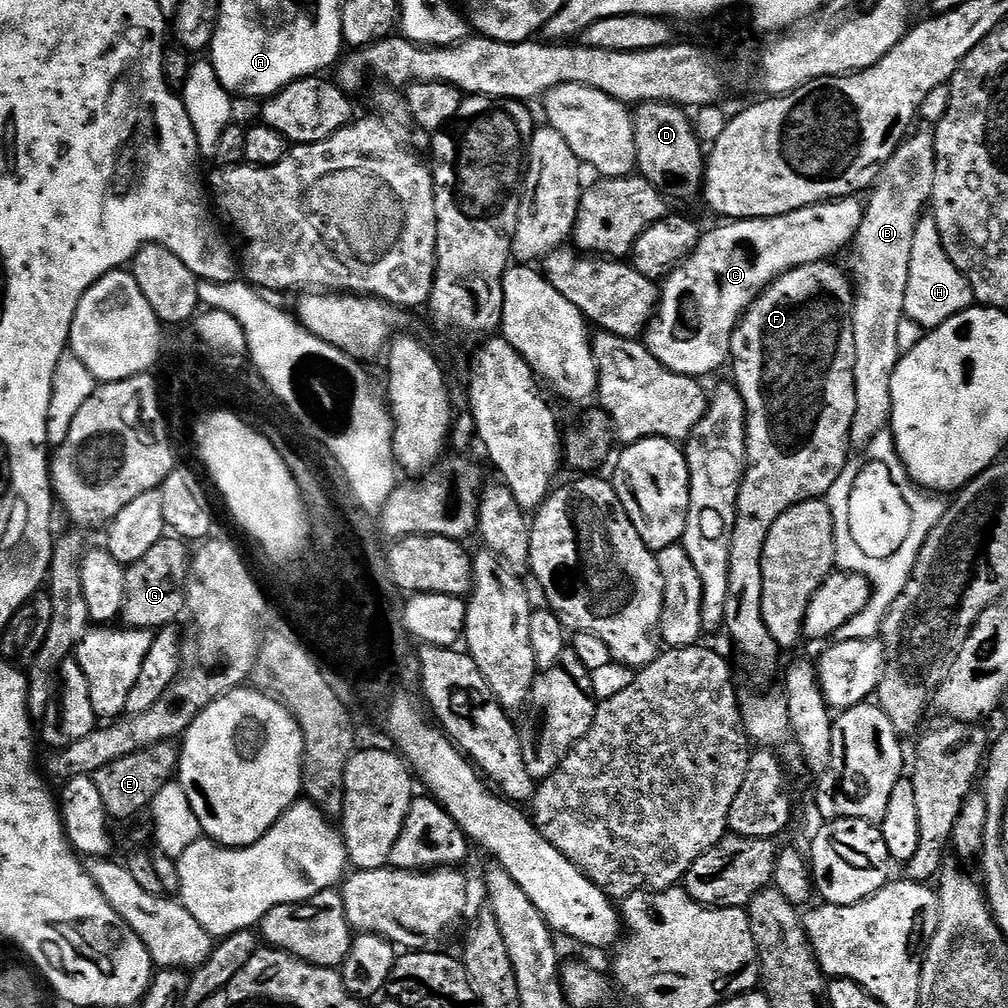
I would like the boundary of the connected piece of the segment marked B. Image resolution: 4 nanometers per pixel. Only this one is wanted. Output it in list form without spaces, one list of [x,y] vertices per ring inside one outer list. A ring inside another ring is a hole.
[[[928,131],[907,137],[879,172],[865,205],[862,225],[856,232],[858,294],[855,293],[851,311],[855,340],[855,416],[849,440],[853,449],[864,450],[891,421],[893,374],[902,355],[898,328],[906,318],[910,256],[921,212],[931,203],[936,173],[935,135]]]

